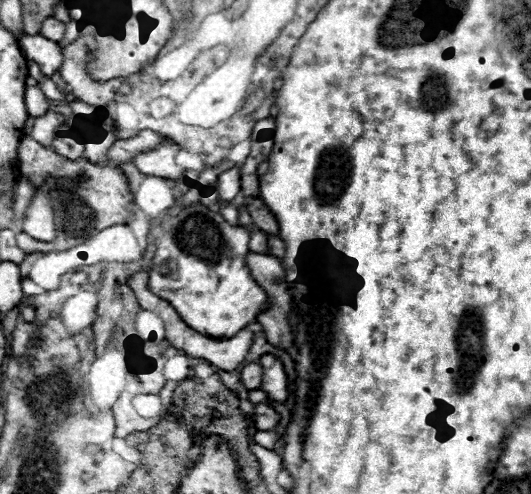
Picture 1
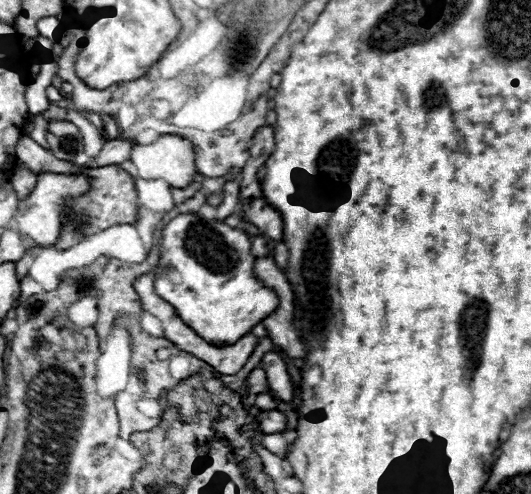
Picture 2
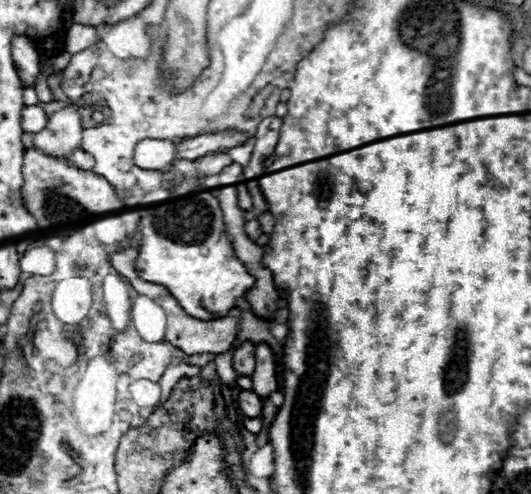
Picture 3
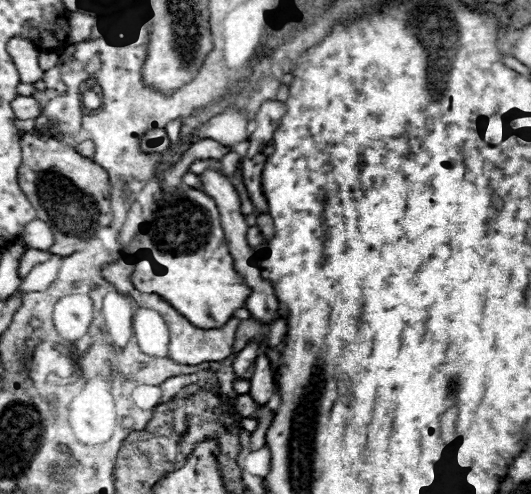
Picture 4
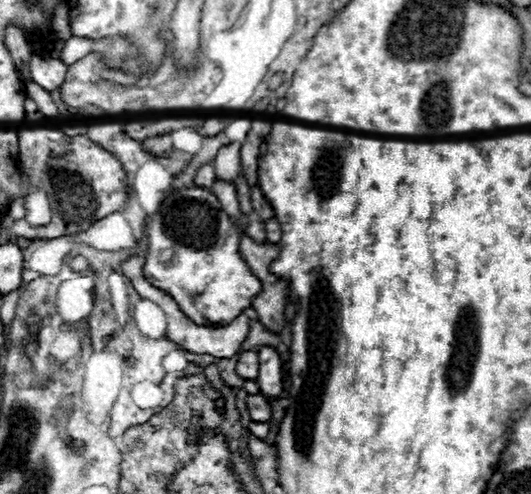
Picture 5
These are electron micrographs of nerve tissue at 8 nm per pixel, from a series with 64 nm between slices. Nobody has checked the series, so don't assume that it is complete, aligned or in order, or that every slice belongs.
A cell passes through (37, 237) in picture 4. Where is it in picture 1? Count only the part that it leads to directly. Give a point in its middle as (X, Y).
(39, 221)

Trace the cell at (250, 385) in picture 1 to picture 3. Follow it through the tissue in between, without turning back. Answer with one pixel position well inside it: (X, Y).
(244, 358)

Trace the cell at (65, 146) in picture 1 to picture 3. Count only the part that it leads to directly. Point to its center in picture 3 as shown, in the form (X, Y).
(82, 160)

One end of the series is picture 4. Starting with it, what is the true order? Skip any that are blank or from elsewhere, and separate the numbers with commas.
4, 3, 5, 1, 2

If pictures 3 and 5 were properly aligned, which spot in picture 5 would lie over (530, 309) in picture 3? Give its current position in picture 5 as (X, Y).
(530, 306)

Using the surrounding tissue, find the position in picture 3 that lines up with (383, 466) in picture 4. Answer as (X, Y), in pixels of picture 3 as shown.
(382, 461)

